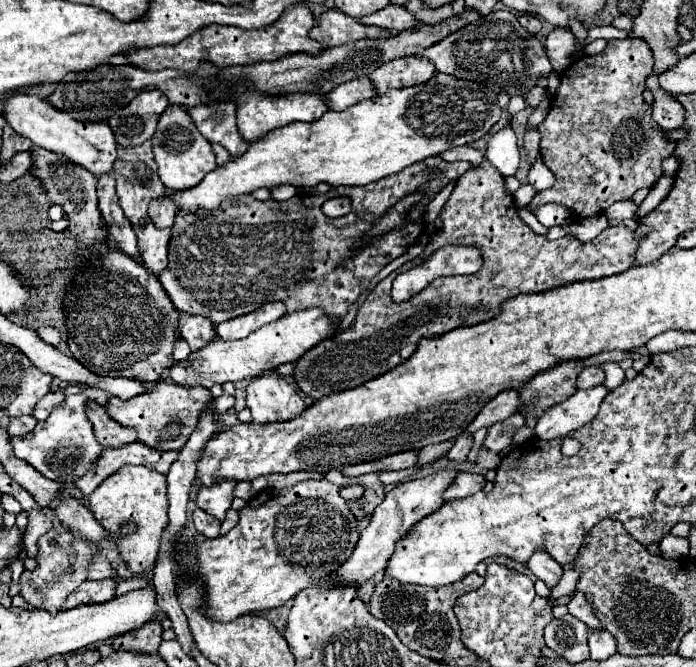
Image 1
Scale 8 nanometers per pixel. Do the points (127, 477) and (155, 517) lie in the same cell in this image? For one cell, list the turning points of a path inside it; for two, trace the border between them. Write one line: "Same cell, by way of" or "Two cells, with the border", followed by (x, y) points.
Same cell, by way of (134, 487), (149, 495)

